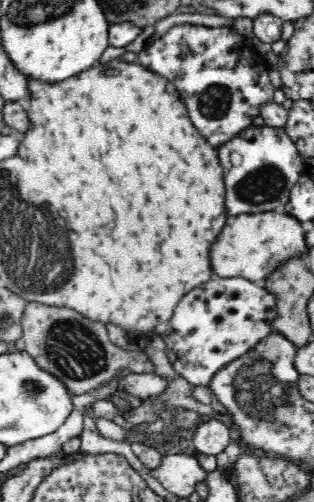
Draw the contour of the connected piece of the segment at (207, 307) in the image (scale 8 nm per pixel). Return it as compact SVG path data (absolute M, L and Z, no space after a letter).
M215 276L213 280L198 286L188 292L177 305L172 320L167 328L161 332L166 344L166 353L173 366L173 370L183 376L189 385L209 386L216 374L228 364L245 356L265 341L275 330L276 318L279 317L278 299L263 283L251 282L247 278L221 278Z

